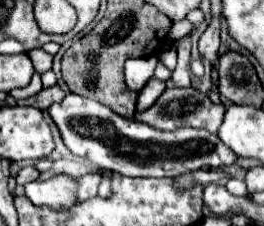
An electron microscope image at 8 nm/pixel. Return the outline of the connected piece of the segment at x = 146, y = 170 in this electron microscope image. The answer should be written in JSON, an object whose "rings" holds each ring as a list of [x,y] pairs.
{"rings":[[[67,94],[61,102],[49,108],[49,114],[59,126],[63,142],[73,154],[91,160],[99,168],[121,172],[123,176],[177,178],[181,174],[201,170],[203,166],[215,170],[231,166],[239,160],[233,156],[233,152],[229,152],[229,148],[225,148],[225,144],[221,144],[217,134],[211,134],[203,128],[177,128],[173,132],[157,130],[139,120],[121,118],[119,114],[109,112],[109,108],[101,102],[77,94]]]}

